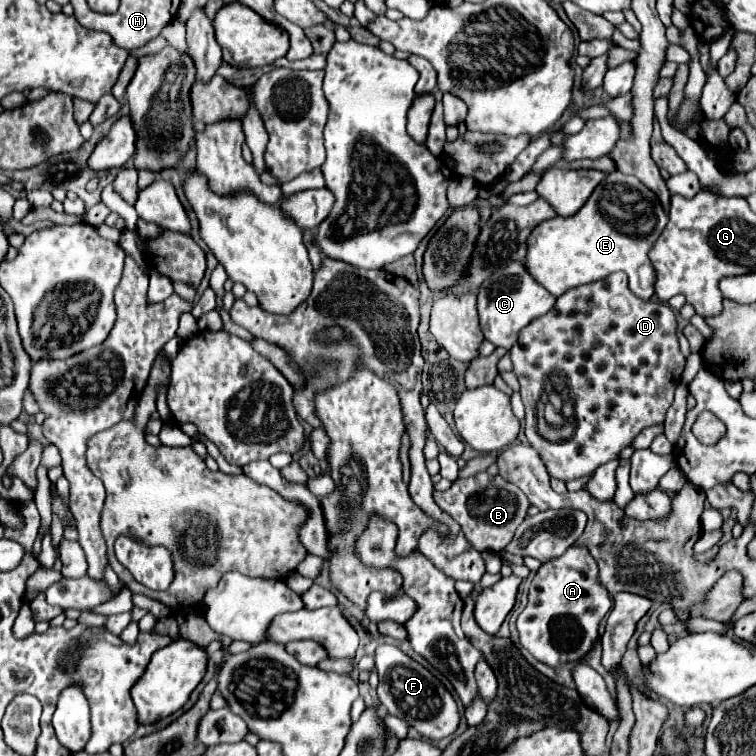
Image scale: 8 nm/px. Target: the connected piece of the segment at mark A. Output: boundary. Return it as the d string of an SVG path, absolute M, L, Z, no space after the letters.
M569 548L563 556L545 562L531 586L529 602L517 618L517 630L521 644L543 664L563 666L577 662L589 650L599 636L599 622L611 608L611 598L605 588L599 586L597 562L585 548Z

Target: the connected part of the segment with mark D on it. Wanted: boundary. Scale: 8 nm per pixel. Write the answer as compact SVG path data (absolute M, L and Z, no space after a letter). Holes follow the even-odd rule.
M615 272L603 280L571 288L559 296L551 312L535 318L531 324L527 324L527 328L523 328L523 332L519 332L517 344L511 348L511 360L525 404L525 436L541 456L551 476L563 482L595 472L599 464L617 458L617 454L629 446L643 428L663 424L685 366L685 356L679 350L673 310L663 302L645 302L637 298L627 286L625 272ZM555 370L567 376L567 388L571 392L577 420L575 434L565 442L549 442L537 432L537 402L547 376Z

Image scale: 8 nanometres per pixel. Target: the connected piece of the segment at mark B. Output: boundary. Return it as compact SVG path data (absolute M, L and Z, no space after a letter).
M479 472L465 480L457 478L449 490L435 492L433 498L441 510L461 524L465 538L479 552L501 552L513 540L513 534L525 520L529 508L527 496L515 484L503 480L501 476L489 476L487 472Z

